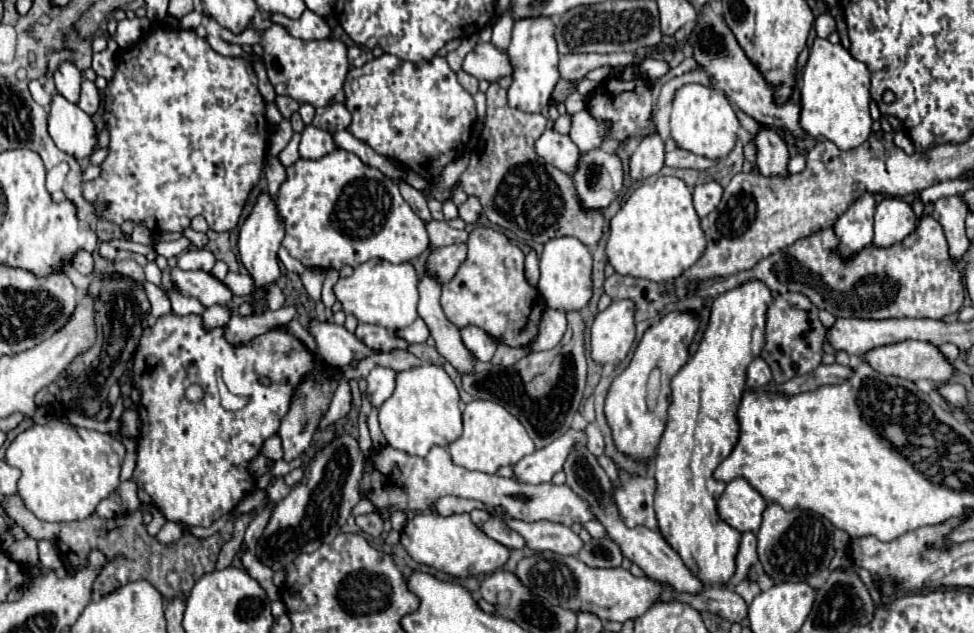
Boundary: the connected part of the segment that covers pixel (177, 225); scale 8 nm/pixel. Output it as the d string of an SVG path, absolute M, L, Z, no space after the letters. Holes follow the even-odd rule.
M152 29L146 35L146 41L140 39L130 51L124 51L114 79L108 83L108 89L104 91L106 97L106 125L110 129L110 153L106 161L102 163L102 175L90 183L84 185L84 197L96 205L96 213L102 219L108 219L116 225L122 225L124 221L134 221L140 223L154 233L160 231L182 231L184 227L190 225L190 219L196 215L202 215L208 221L208 227L212 231L230 231L238 225L240 213L244 209L246 197L250 195L252 187L260 181L264 159L266 159L266 139L268 139L268 125L266 125L266 107L264 99L258 91L258 81L256 73L252 69L252 63L246 59L234 59L234 57L222 57L212 47L206 43L206 39L200 39L194 31L184 31L184 29ZM102 203L110 203L110 207L100 209Z

